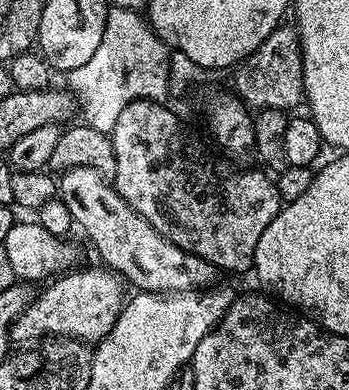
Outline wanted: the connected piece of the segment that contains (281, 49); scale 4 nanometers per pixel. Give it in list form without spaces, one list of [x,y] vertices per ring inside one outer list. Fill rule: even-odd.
[[[280,26],[253,50],[234,69],[234,95],[247,105],[248,109],[282,108],[295,110],[304,103],[303,94],[303,55],[299,49],[299,33],[294,27]],[[236,71],[236,72],[235,72]]]

